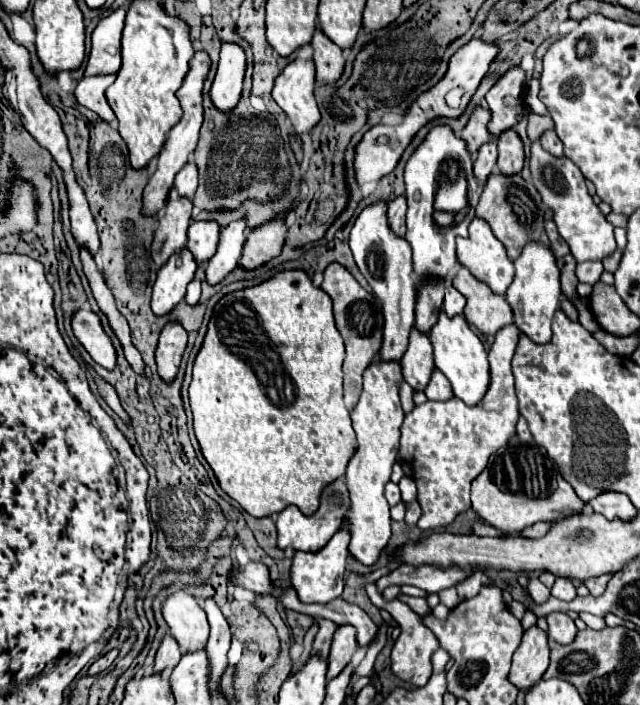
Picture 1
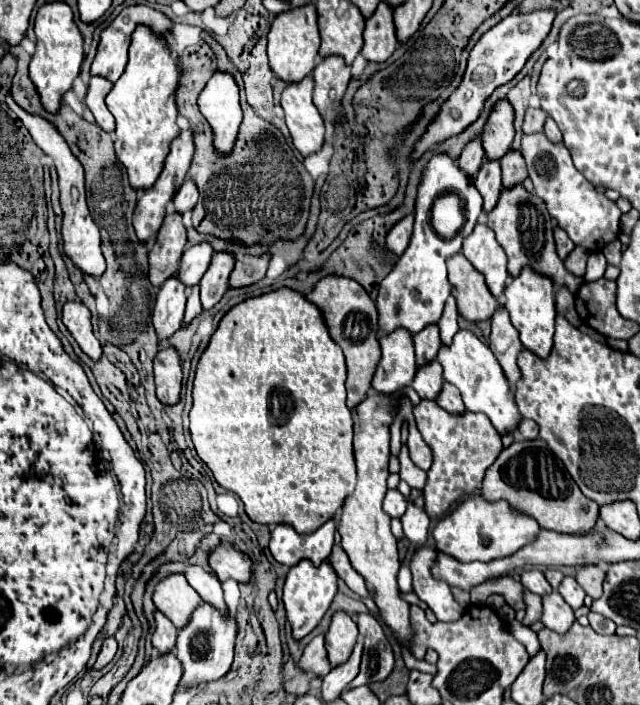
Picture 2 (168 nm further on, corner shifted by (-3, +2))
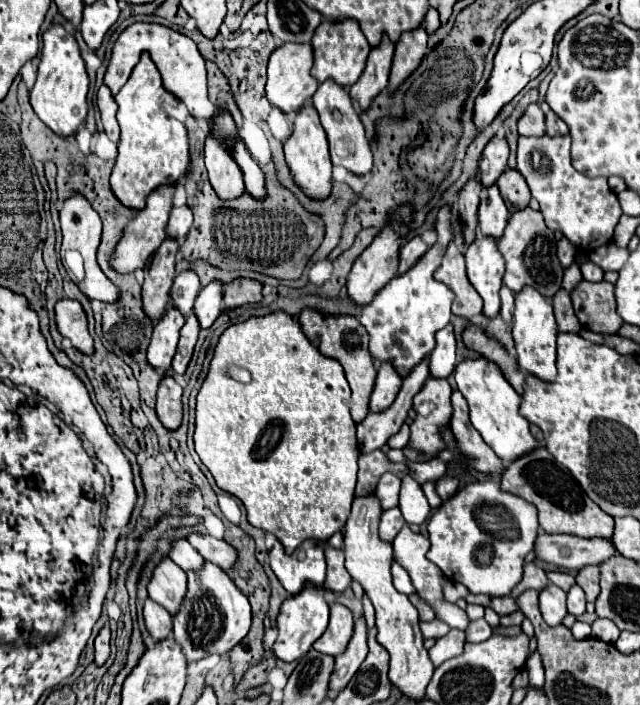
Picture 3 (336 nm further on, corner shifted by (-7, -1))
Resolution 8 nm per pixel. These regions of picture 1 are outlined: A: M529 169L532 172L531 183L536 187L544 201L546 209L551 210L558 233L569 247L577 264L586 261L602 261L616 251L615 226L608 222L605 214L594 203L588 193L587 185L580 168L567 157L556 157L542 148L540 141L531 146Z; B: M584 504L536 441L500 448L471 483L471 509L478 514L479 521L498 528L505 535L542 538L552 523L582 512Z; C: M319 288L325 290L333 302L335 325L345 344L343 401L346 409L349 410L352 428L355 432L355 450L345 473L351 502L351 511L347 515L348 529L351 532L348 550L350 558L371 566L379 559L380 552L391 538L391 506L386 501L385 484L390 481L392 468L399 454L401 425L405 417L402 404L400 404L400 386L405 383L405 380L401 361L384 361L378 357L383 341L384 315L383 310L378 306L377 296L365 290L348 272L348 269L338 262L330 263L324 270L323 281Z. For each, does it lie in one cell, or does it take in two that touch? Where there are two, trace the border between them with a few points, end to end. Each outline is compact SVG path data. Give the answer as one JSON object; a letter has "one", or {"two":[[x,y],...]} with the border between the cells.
{"A":"one","B":{"two":[[551,523],[545,520],[536,521],[517,533]]},"C":{"two":[[377,356],[363,370],[361,392],[358,401],[350,411]]}}

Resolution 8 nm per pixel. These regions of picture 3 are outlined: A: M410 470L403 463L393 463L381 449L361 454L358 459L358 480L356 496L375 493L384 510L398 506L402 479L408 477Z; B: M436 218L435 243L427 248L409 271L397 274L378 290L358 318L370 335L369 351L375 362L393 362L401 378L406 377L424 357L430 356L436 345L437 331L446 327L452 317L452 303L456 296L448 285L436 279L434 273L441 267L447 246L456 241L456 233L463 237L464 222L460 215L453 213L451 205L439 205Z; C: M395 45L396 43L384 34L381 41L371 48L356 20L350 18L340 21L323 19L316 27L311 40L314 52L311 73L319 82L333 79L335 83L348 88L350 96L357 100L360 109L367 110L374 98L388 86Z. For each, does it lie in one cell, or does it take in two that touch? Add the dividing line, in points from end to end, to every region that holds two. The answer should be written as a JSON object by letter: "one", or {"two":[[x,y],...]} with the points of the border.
{"A":{"two":[[401,479],[392,472],[384,473],[376,482],[375,488]]},"B":"one","C":{"two":[[372,48],[367,55],[362,73],[348,88]]}}

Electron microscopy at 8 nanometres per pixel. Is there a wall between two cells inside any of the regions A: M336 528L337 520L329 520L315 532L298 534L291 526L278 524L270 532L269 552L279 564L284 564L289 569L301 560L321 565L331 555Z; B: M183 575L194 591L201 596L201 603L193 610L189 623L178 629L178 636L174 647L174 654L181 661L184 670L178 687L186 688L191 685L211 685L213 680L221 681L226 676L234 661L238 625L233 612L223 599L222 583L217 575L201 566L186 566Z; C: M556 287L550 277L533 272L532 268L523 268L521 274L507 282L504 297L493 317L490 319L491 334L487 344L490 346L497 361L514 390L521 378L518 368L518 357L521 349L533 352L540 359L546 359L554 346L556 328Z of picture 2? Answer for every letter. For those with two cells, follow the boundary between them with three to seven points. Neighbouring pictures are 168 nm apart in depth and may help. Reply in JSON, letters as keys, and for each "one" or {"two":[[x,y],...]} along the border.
{"A":"one","B":{"two":[[202,601],[208,601],[220,611],[229,611]]},"C":{"two":[[501,303],[508,312],[510,323],[518,332],[520,344],[523,348]]}}

